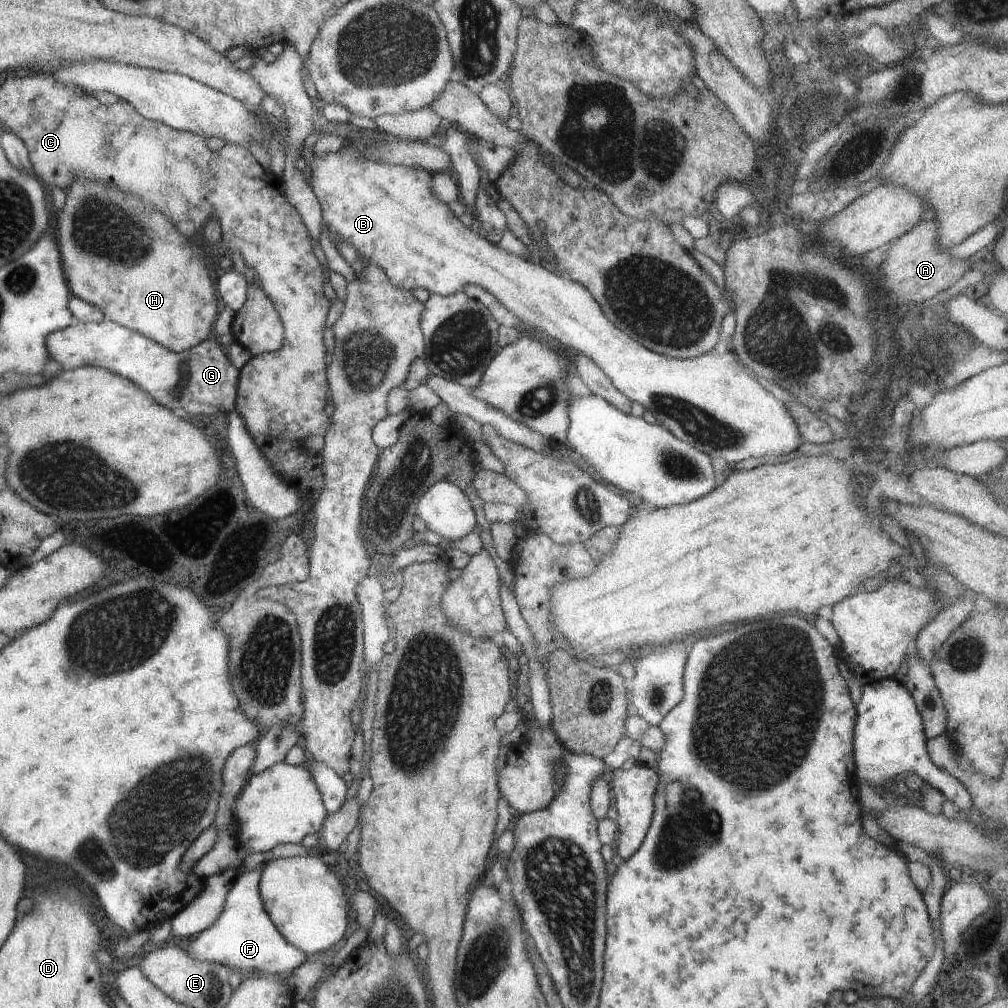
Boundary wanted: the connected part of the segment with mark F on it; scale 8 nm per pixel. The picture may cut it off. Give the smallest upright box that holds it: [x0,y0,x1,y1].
[174,867,308,977]

